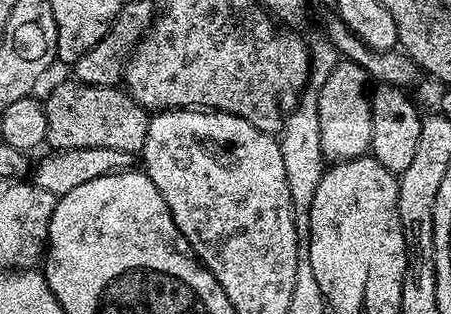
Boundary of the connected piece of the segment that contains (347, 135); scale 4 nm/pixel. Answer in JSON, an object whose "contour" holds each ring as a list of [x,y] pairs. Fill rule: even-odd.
{"contour":[[[346,60],[336,61],[333,72],[329,72],[329,76],[325,80],[325,84],[318,87],[317,97],[315,103],[317,104],[317,120],[319,121],[319,136],[321,140],[321,152],[323,153],[324,159],[328,163],[334,164],[337,162],[348,162],[354,158],[364,157],[370,151],[371,148],[371,137],[373,136],[373,124],[371,123],[371,99],[369,97],[369,75],[367,71],[362,70],[356,62],[349,62]]]}

